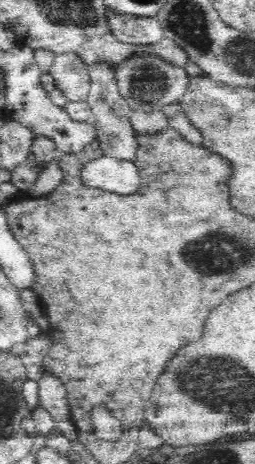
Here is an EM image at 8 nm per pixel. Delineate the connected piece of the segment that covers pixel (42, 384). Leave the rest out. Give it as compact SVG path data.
M45 372L38 380L39 405L52 415L55 422L71 421L70 403L64 382L51 372Z

